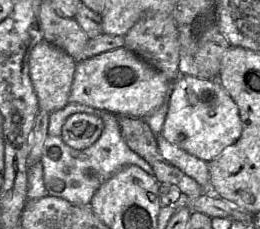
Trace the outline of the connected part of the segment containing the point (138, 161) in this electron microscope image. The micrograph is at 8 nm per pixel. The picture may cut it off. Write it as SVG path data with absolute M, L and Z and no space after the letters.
M101 111L103 131L90 147L74 149L63 142L60 136L47 136L40 163L43 166L43 180L46 191L69 201L76 206L90 206L91 199L99 187L116 173L129 165L137 165L146 173L154 175L151 165L132 151L123 140L118 123L118 115Z

